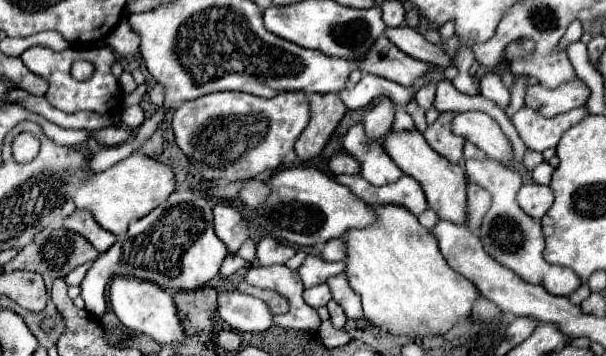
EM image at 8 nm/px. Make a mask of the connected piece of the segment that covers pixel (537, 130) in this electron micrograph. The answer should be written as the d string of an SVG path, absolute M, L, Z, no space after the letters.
M526 105L512 115L512 123L518 129L522 141L534 149L534 151L544 151L550 147L556 147L562 133L588 117L590 111L586 105L582 109L572 109L568 113L560 113L556 117L540 117L536 109L528 109Z

